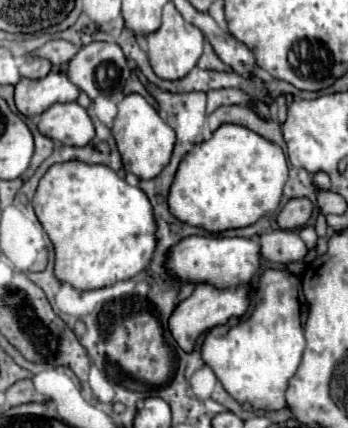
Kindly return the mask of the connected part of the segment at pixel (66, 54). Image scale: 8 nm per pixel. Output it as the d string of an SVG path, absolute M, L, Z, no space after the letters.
M50 40L42 48L32 52L32 56L44 56L54 66L60 66L60 64L70 62L76 56L76 50L80 50L80 48L76 44L72 44L72 42L68 42L68 40Z

